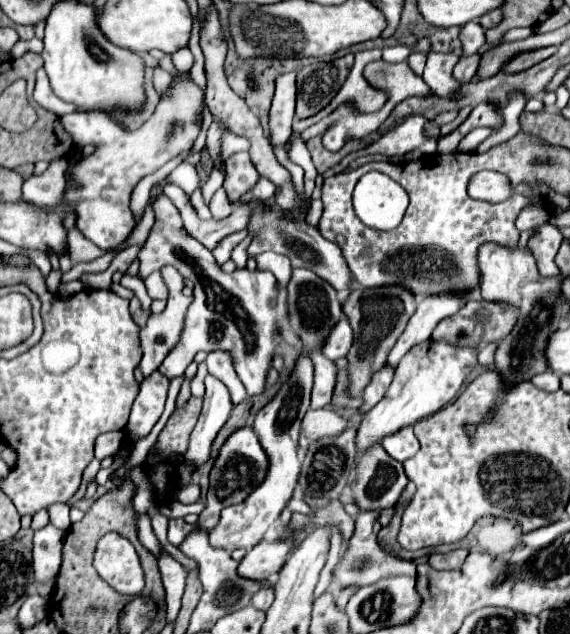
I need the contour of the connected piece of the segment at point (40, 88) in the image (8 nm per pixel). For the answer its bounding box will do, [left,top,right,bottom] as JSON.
[33,69,76,117]

